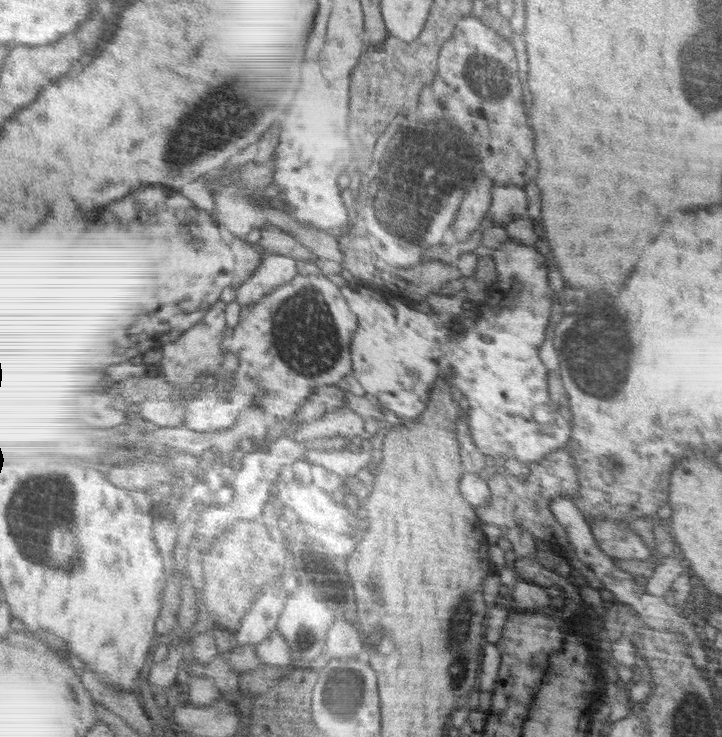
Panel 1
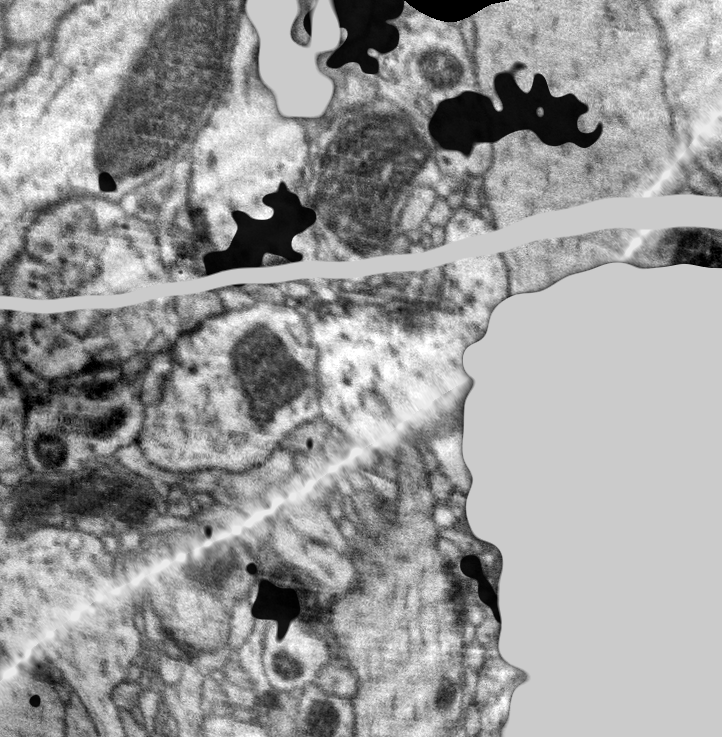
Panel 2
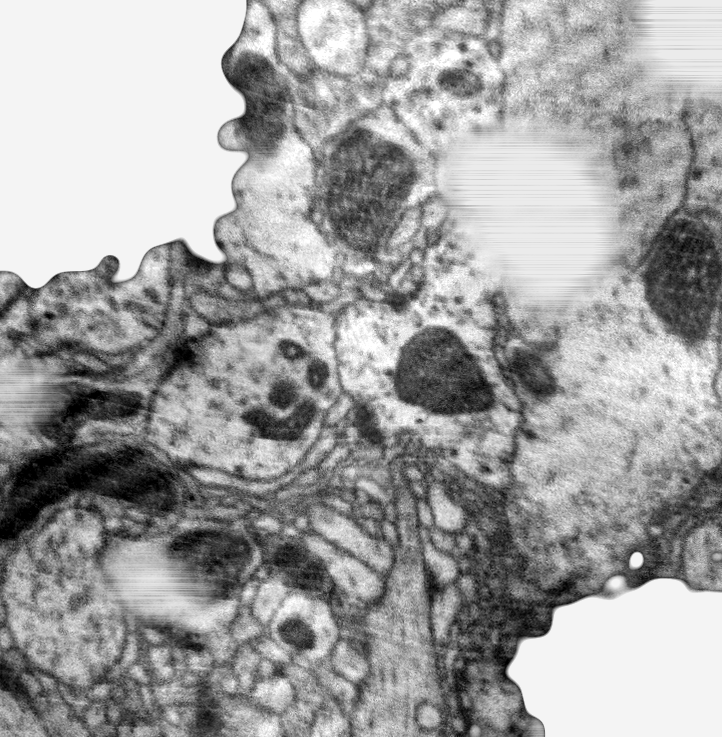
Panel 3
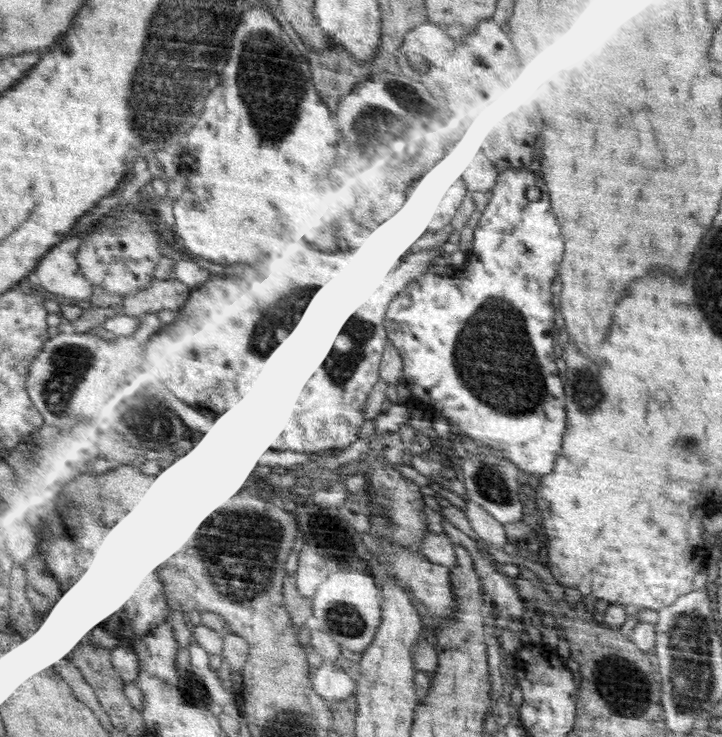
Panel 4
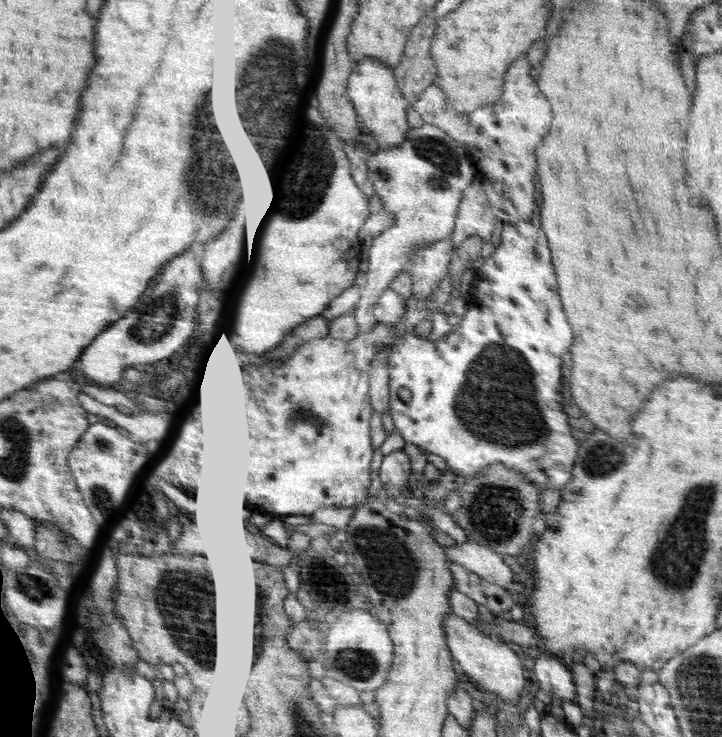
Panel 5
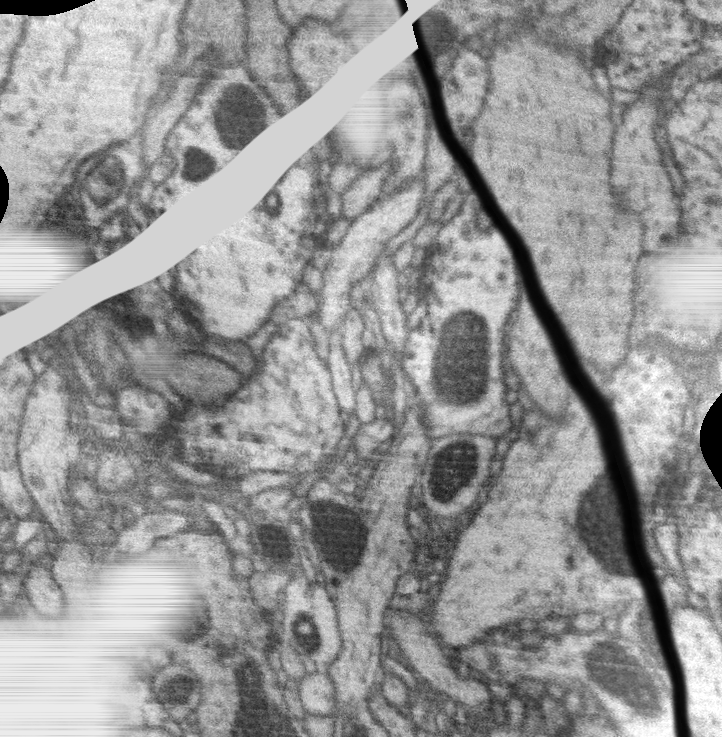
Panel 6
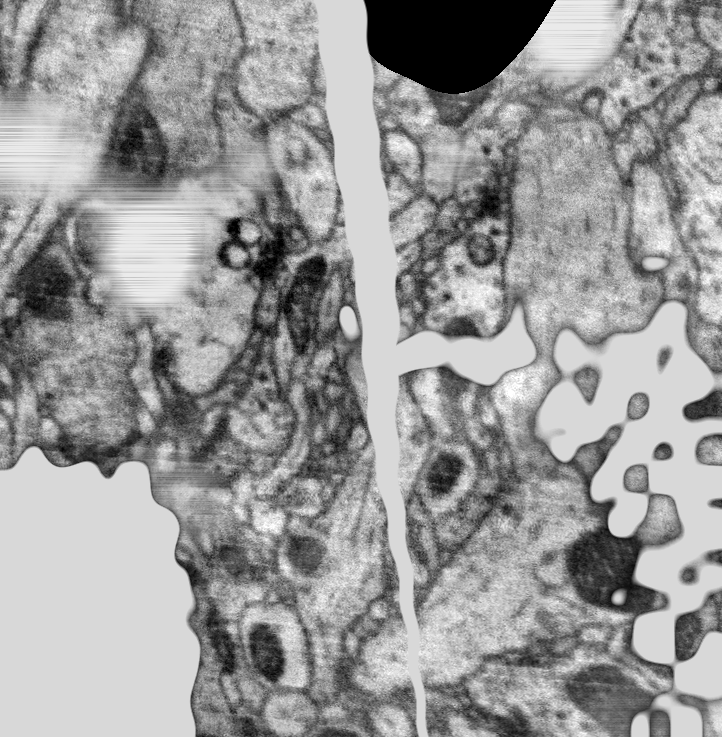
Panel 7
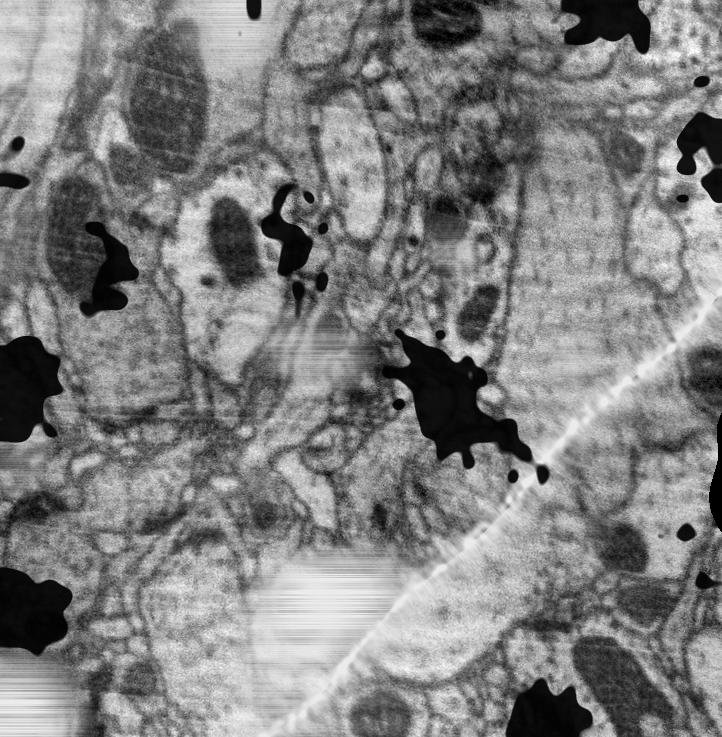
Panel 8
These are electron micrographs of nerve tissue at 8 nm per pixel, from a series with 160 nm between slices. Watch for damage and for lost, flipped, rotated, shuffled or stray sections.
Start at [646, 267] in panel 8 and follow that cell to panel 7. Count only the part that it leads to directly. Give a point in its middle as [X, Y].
[656, 243]

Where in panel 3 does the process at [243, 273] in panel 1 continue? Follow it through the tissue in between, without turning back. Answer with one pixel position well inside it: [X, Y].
[216, 311]

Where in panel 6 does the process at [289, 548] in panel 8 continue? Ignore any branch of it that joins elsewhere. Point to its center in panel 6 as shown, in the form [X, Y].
[266, 587]

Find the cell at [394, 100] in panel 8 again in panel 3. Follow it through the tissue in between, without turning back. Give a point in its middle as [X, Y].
[373, 174]

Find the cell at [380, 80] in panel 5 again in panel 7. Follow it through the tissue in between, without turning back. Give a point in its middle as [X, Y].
[308, 177]

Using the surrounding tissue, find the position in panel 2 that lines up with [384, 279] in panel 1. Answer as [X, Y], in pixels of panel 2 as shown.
[340, 296]

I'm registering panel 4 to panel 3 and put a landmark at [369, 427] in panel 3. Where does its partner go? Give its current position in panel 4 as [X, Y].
[410, 410]

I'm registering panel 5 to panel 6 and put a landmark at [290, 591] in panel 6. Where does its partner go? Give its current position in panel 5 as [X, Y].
[339, 618]

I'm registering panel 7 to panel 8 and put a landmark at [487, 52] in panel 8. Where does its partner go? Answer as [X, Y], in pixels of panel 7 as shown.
[502, 101]

